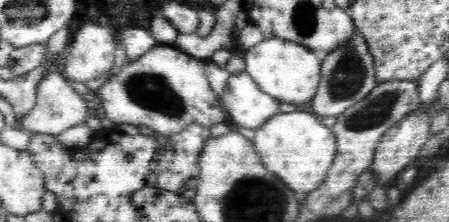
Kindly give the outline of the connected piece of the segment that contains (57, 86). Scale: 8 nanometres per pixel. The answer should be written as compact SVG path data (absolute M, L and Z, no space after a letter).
M51 64L36 85L36 101L33 109L18 122L18 125L39 134L59 135L69 127L83 123L94 113L94 106L83 100L83 95L76 92L66 82L67 78L55 64Z

